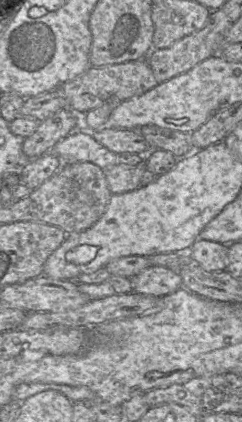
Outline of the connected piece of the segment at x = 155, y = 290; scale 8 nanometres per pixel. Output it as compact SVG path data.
M149 266L130 280L133 292L154 297L164 297L183 288L181 276L162 266Z

